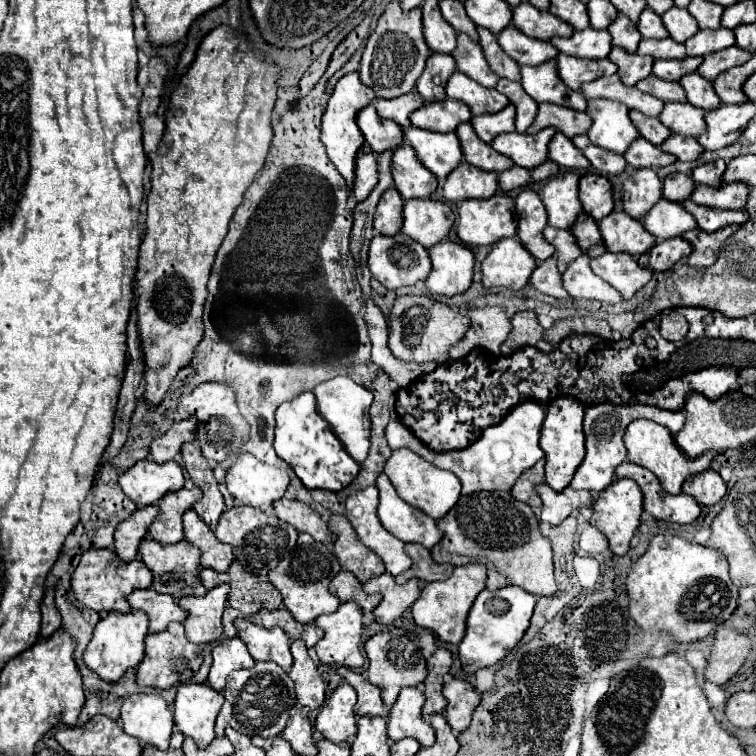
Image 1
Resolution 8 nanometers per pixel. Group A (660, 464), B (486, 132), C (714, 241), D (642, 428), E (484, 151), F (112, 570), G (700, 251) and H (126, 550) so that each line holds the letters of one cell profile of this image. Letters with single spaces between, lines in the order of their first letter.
A D
B
C G
E
F
H

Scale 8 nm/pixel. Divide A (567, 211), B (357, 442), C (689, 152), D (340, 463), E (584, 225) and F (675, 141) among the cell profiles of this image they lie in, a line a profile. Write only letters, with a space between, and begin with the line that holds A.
A
B
C F
D
E

